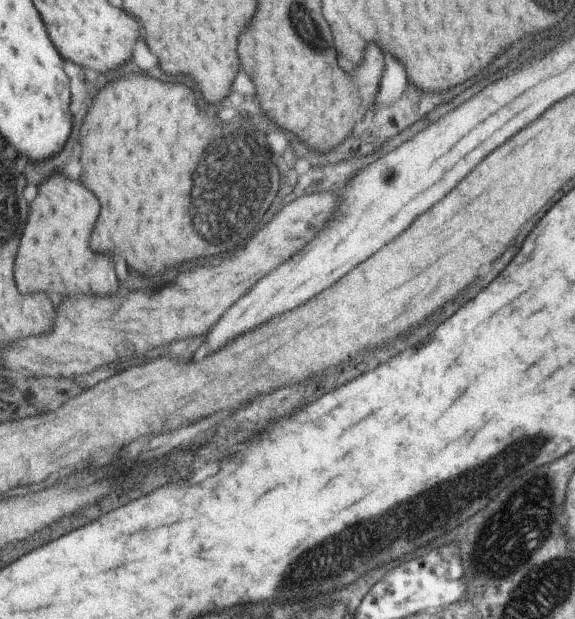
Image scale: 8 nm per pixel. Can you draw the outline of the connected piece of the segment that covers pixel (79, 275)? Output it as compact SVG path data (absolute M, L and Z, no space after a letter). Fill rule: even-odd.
M57 174L47 184L41 186L39 198L33 204L31 224L27 226L27 236L23 238L23 248L19 254L19 268L17 280L23 294L33 292L59 292L59 300L79 296L79 292L95 294L95 296L113 296L119 290L113 264L107 260L99 260L99 254L91 248L91 236L99 222L101 204L95 192L87 190L85 186L65 180L65 176ZM63 190L73 190L75 194L67 194ZM43 208L43 212L39 210ZM33 220L43 224L43 232L33 228ZM37 234L39 234L39 256L43 260L37 262ZM39 264L47 269L47 276L39 276Z

